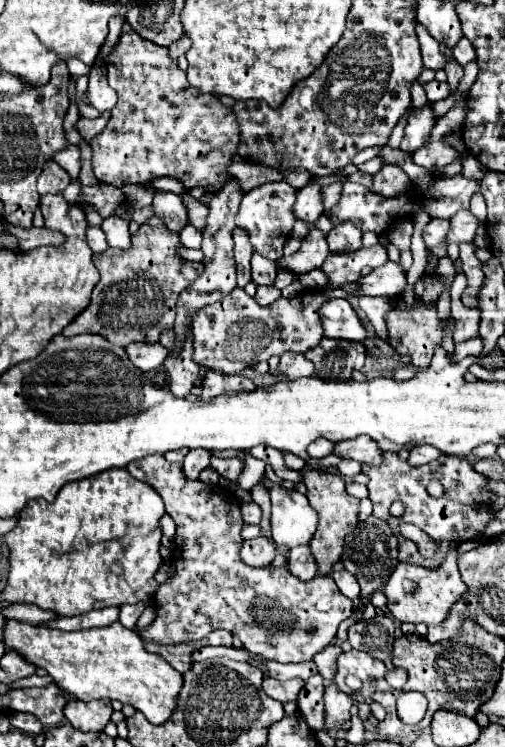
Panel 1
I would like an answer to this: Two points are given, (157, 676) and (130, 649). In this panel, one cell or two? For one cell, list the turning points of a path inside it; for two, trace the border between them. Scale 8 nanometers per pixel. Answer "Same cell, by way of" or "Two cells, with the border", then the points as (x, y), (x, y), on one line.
Same cell, by way of (140, 666)

